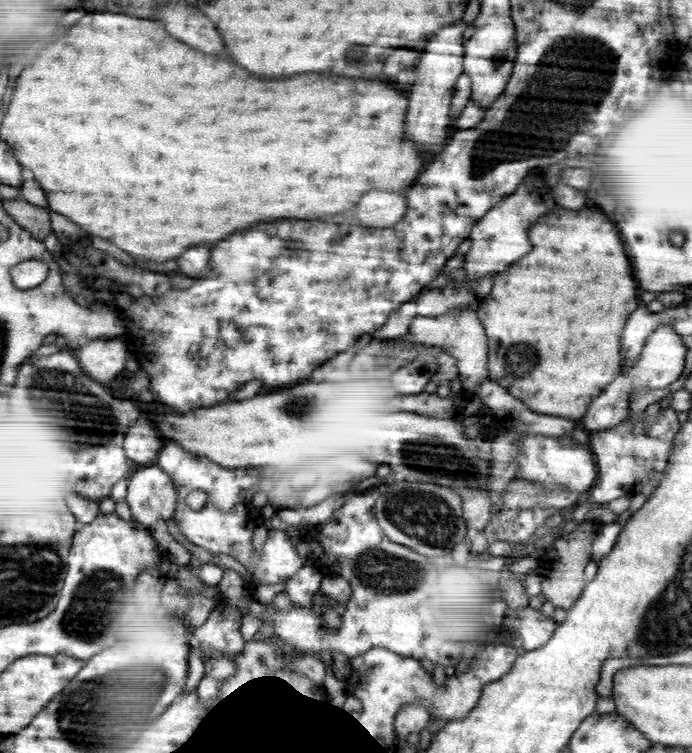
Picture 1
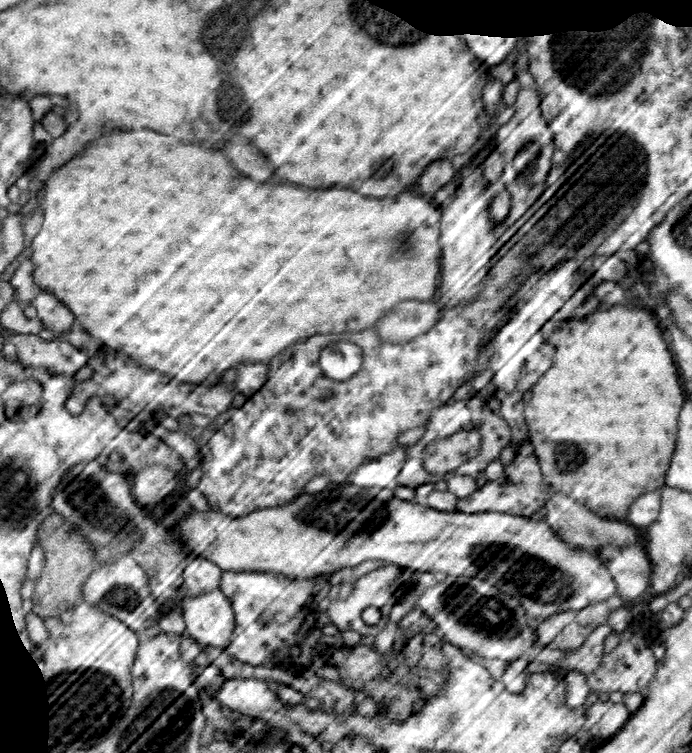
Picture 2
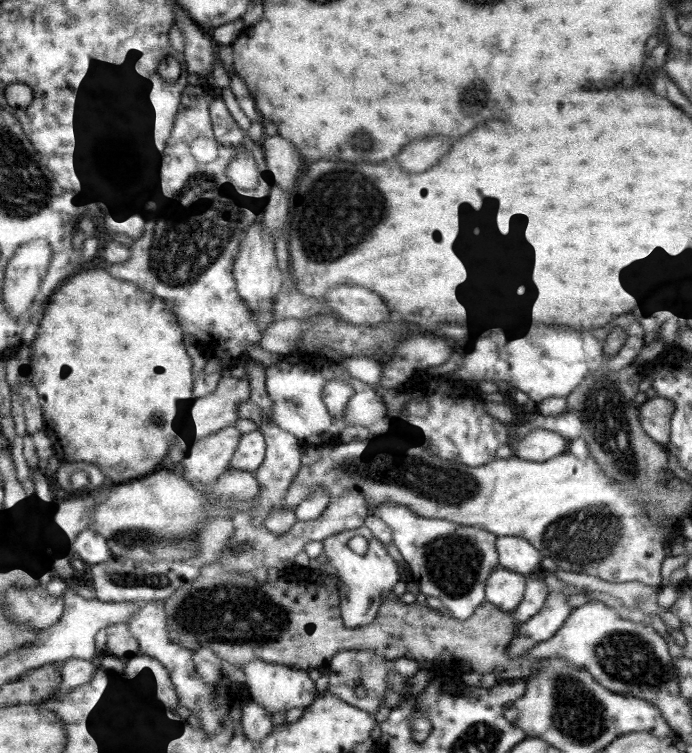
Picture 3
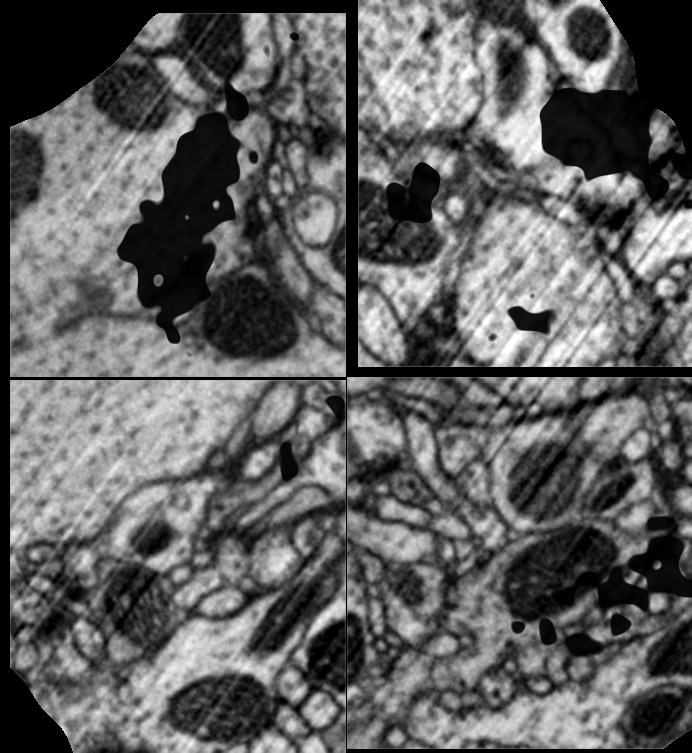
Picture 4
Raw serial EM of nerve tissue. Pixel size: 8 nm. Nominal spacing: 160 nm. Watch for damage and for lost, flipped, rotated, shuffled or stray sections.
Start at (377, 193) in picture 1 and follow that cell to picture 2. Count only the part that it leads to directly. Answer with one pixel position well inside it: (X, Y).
(408, 320)

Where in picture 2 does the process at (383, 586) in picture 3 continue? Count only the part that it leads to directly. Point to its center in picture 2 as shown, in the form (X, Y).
(386, 586)

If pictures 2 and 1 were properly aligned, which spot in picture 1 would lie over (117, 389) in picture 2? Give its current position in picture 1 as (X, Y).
(69, 267)

